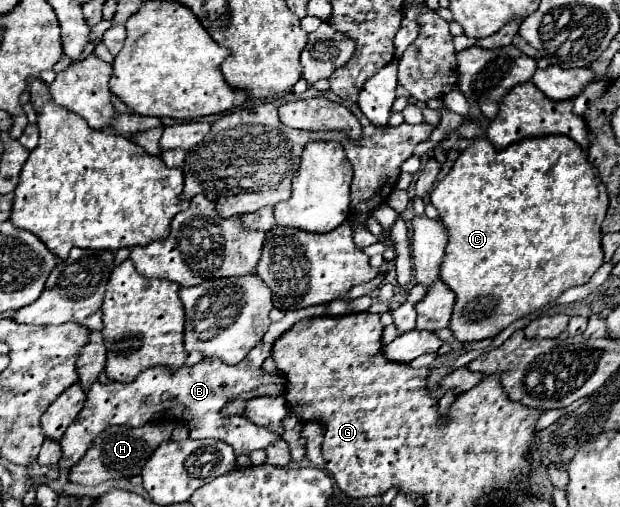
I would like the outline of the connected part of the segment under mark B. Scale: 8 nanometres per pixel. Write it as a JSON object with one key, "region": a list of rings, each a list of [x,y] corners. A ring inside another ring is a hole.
{"region":[[[258,343],[248,355],[246,361],[240,365],[226,367],[220,359],[202,359],[196,367],[180,367],[176,371],[168,371],[164,367],[152,367],[146,369],[136,381],[124,385],[124,383],[112,383],[108,387],[96,383],[88,391],[88,401],[84,405],[84,411],[80,411],[78,421],[74,421],[60,445],[62,445],[62,457],[58,461],[60,469],[70,469],[74,467],[88,451],[92,441],[104,431],[104,425],[126,425],[126,427],[140,427],[148,421],[152,421],[152,415],[160,415],[166,419],[170,413],[174,417],[180,417],[182,421],[188,423],[190,427],[190,437],[192,439],[222,439],[228,443],[236,455],[250,455],[256,449],[266,449],[274,443],[278,443],[282,437],[268,427],[258,427],[246,421],[240,415],[218,419],[216,423],[216,409],[222,409],[232,397],[238,393],[250,391],[262,383],[276,383],[278,375],[276,373],[264,373],[262,363],[266,357],[270,357],[272,345],[268,343]],[[160,405],[164,409],[160,409]]]}

